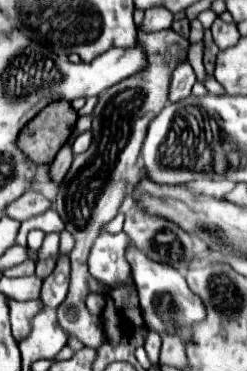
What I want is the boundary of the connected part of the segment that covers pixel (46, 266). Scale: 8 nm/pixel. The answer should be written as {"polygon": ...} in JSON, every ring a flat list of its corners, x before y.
{"polygon":[[56,254,56,256,52,256,52,258,47,260,37,261,35,269,36,275,41,279,48,277,56,266,56,260,58,260,58,256,60,256,60,254]]}

